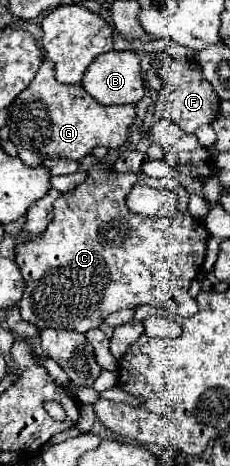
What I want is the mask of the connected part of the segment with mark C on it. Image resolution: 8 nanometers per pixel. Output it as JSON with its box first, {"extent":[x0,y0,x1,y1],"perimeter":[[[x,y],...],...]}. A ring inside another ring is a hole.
{"extent":[16,163,210,333],"perimeter":[[[96,163],[88,169],[84,183],[56,199],[54,219],[48,223],[46,231],[26,243],[16,245],[16,265],[26,283],[20,299],[20,313],[38,329],[52,327],[78,333],[100,327],[110,313],[124,307],[134,309],[138,305],[154,305],[172,315],[190,317],[198,311],[198,307],[196,299],[188,295],[188,287],[202,269],[208,237],[210,233],[204,223],[194,219],[188,211],[188,191],[180,185],[174,187],[174,179],[154,179],[144,173],[118,173],[106,163]],[[138,183],[174,191],[180,201],[178,215],[172,219],[150,219],[130,211],[126,205],[126,195]]]}

